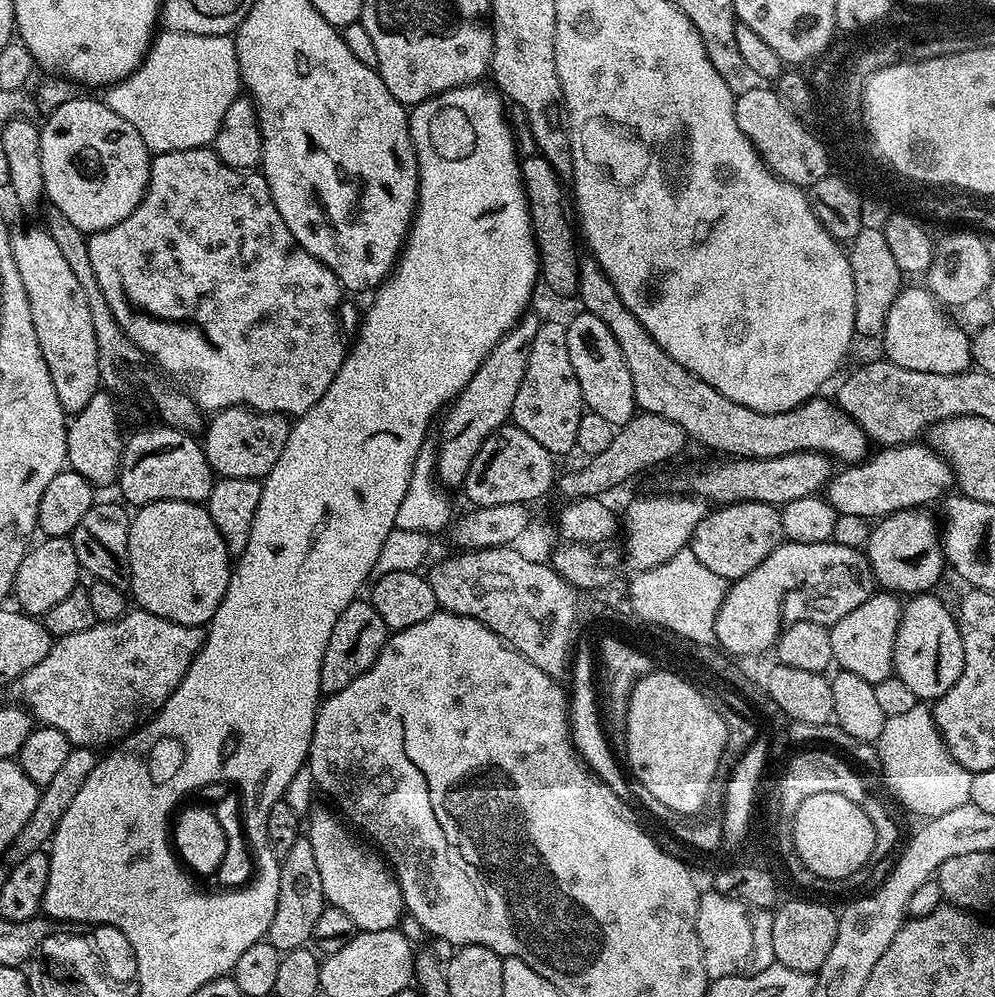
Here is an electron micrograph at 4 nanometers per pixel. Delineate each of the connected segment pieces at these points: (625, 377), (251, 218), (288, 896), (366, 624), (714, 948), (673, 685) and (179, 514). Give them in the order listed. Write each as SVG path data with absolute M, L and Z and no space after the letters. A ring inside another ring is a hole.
M583 310L577 313L566 324L566 346L570 349L574 374L578 374L578 386L582 386L584 407L617 426L630 422L638 409L634 382L630 382L630 370L626 370L626 358L622 358L622 350L618 350L618 342L614 342L614 334L610 334L610 326L606 326L602 318L594 318L594 314Z
M211 147L157 152L152 156L148 191L134 214L130 214L130 218L122 218L118 226L91 233L87 241L94 275L118 326L161 373L181 380L179 383L201 412L215 414L223 408L243 406L253 408L255 412L278 412L282 416L299 418L322 398L322 394L326 394L326 390L330 390L330 382L334 382L346 355L346 340L344 344L339 318L342 289L336 275L318 262L318 258L311 256L296 241L294 234L290 234L290 226L282 222L282 214L278 214L278 206L274 206L270 186L259 171L243 172L226 166Z
M301 834L290 846L290 854L280 860L278 878L278 906L274 910L274 922L268 927L267 943L273 944L280 953L305 947L312 940L314 926L326 907L322 878L318 874L318 862L314 859L314 846L310 846L307 835Z
M357 598L338 614L338 622L334 622L334 630L330 630L330 642L326 646L326 654L322 658L321 693L331 694L342 690L342 686L350 686L358 674L362 674L378 658L382 646L388 641L390 629L382 622L382 614L374 610L367 599Z
M704 890L698 902L696 929L702 946L704 969L712 980L727 976L753 976L774 962L774 937L770 935L772 912L767 908L756 908L715 890Z
M657 670L647 672L641 680L634 686L634 690L630 694L630 706L626 714L626 726L622 730L624 736L624 748L628 751L628 764L632 767L632 772L636 775L636 780L649 792L651 799L662 806L670 806L670 810L677 808L678 815L692 817L695 815L694 810L700 808L700 800L706 798L706 794L710 791L710 782L715 778L715 771L718 769L720 762L720 749L726 746L726 726L720 722L720 708L712 706L711 702L699 692L701 690L691 680L685 679L679 671L676 670Z
M167 500L135 509L128 525L128 579L131 599L136 599L143 611L158 614L158 618L166 618L182 626L207 626L226 594L231 577L228 547L204 504Z

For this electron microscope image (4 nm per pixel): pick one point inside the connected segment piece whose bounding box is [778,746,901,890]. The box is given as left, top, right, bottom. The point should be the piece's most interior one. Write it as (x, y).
(813, 772)

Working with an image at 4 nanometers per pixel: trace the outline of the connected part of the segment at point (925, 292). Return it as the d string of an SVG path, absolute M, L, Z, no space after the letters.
M901 287L898 298L894 298L894 306L890 306L890 314L886 314L882 337L883 359L894 366L902 366L902 370L918 370L922 374L958 374L969 371L973 367L969 333L964 333L944 312L947 312L945 305L941 304L927 287Z

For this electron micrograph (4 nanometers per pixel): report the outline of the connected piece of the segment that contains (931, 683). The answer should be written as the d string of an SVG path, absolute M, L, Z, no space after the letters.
M916 594L912 600L903 605L898 622L898 634L894 638L894 662L892 670L895 676L902 678L910 690L914 690L917 701L935 702L958 682L958 674L962 674L962 662L964 651L962 650L962 638L960 637L960 626L957 617L936 597L936 594Z

